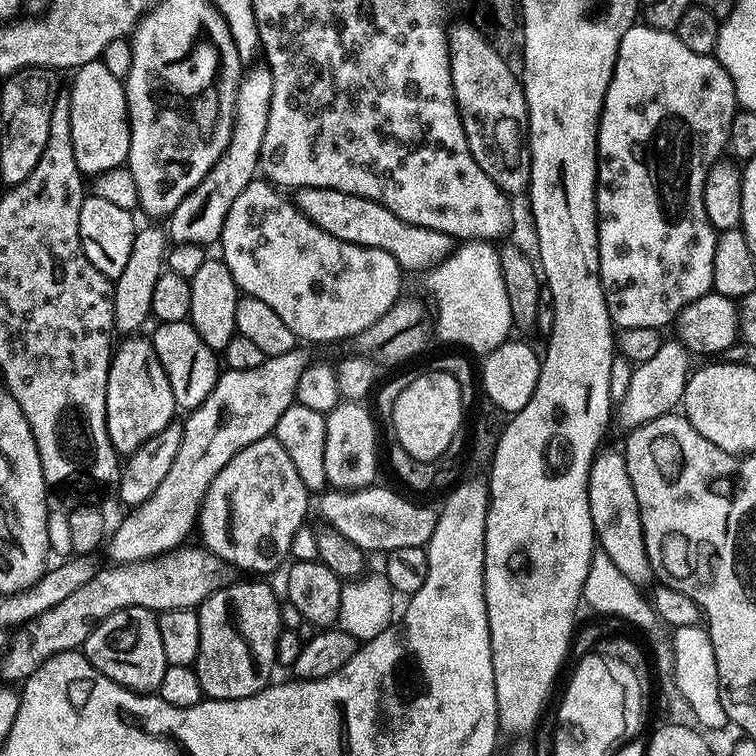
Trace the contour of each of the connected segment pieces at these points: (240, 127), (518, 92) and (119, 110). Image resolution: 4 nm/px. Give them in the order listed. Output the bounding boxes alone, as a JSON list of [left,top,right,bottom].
[[166,70,273,246],[452,23,532,194],[70,60,130,174]]

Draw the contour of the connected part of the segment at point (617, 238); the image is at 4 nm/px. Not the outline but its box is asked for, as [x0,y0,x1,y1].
[596,22,738,329]

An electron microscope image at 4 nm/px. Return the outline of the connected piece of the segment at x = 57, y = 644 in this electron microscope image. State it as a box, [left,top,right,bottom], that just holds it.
[2,548,229,682]

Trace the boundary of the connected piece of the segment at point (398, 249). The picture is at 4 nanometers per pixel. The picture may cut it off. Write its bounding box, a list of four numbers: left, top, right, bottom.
[294,188,449,269]

